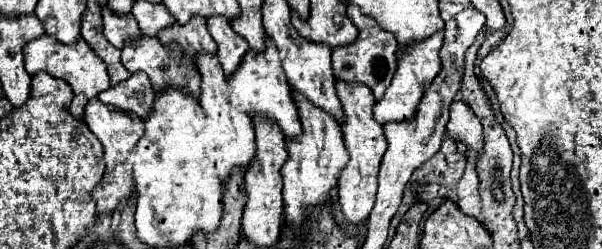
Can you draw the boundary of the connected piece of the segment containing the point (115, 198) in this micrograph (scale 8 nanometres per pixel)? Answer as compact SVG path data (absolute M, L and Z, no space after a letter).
M98 98L88 100L84 106L84 122L96 134L96 138L104 146L104 162L106 170L100 180L100 184L92 190L92 198L96 200L98 212L114 212L120 202L126 202L130 198L132 191L136 189L136 180L134 180L134 162L136 162L136 140L142 136L142 118L138 118L132 112L122 112L118 108L112 108L108 104L102 104Z

